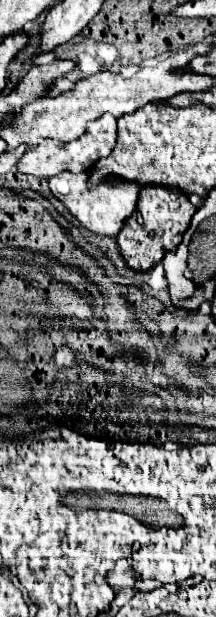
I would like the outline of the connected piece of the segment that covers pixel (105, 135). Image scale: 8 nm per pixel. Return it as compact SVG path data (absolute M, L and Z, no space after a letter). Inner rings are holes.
M103 115L95 121L91 121L87 127L87 133L77 141L71 141L71 143L61 143L61 141L53 141L53 139L41 141L37 149L27 151L19 159L17 169L19 169L19 173L33 175L39 179L43 179L43 177L49 179L49 177L59 175L63 171L83 173L83 171L89 171L97 159L107 157L111 153L111 149L115 147L115 141L117 141L117 119L113 115Z

